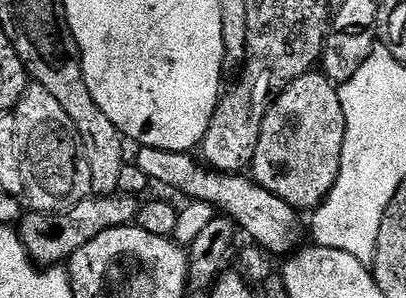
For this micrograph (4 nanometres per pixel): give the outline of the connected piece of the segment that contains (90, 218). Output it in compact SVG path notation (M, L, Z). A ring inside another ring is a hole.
M92 194L64 212L24 215L18 221L17 231L36 265L59 266L70 261L71 256L85 246L85 242L93 242L97 234L105 234L105 230L110 228L128 227L138 217L139 205L140 201L133 196Z

